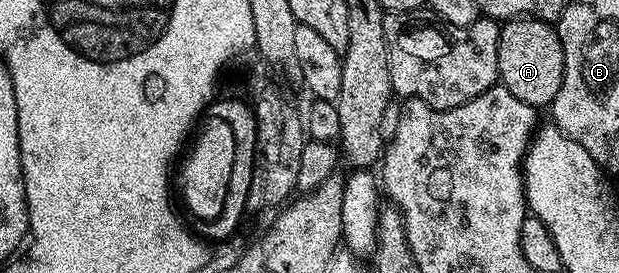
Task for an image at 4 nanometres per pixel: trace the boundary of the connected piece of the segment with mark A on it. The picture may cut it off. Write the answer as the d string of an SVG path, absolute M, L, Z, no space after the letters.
M520 17L506 20L499 28L497 41L499 83L525 105L550 108L563 84L565 57L559 32L548 20Z

